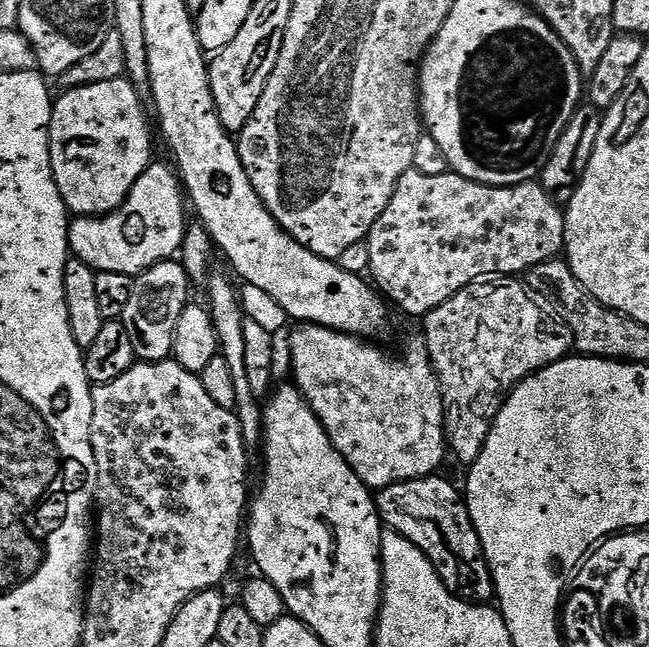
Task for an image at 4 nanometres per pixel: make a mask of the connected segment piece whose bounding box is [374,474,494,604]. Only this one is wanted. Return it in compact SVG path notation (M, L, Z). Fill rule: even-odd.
M433 474L430 476L423 476L417 480L403 480L394 486L386 486L385 488L379 489L374 496L376 502L376 513L379 514L381 525L383 525L385 529L397 532L402 538L406 538L410 542L414 542L414 546L418 546L418 550L422 550L422 554L426 554L426 558L436 568L438 578L442 578L442 582L445 584L445 586L447 586L449 590L451 590L455 596L459 598L459 600L469 600L472 604L488 604L494 596L494 589L492 587L492 572L490 569L488 569L488 563L484 557L484 551L480 545L480 539L478 538L478 534L472 525L472 519L468 513L468 505L462 499L461 489L459 492L459 490L456 489L450 481L443 480L442 477L443 475Z

